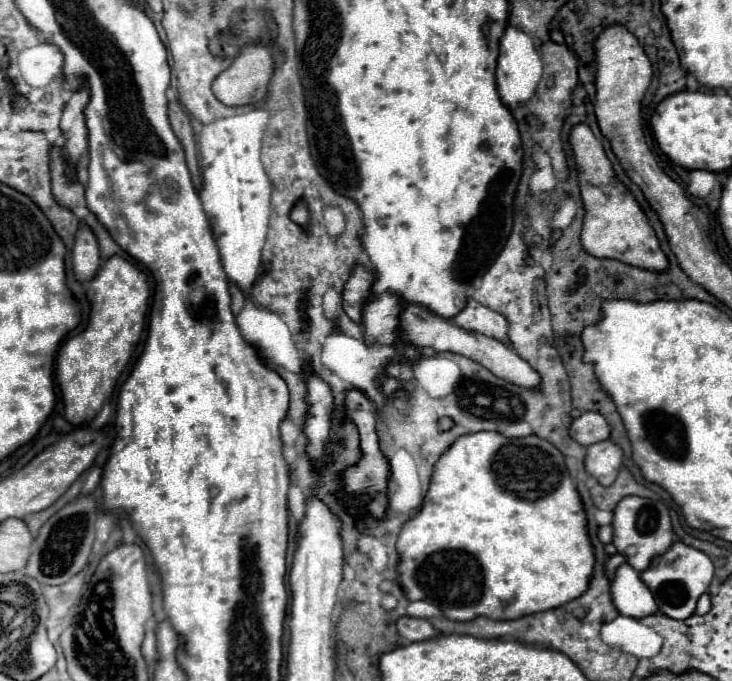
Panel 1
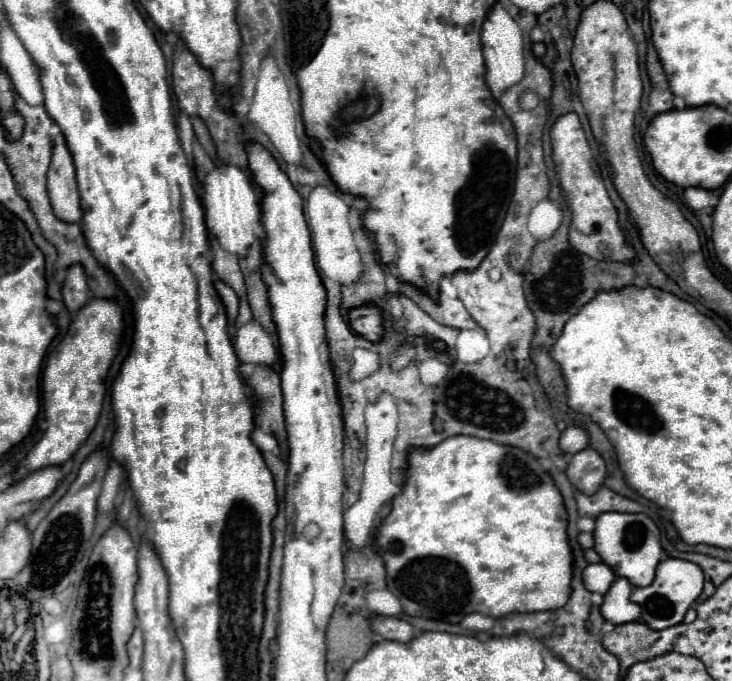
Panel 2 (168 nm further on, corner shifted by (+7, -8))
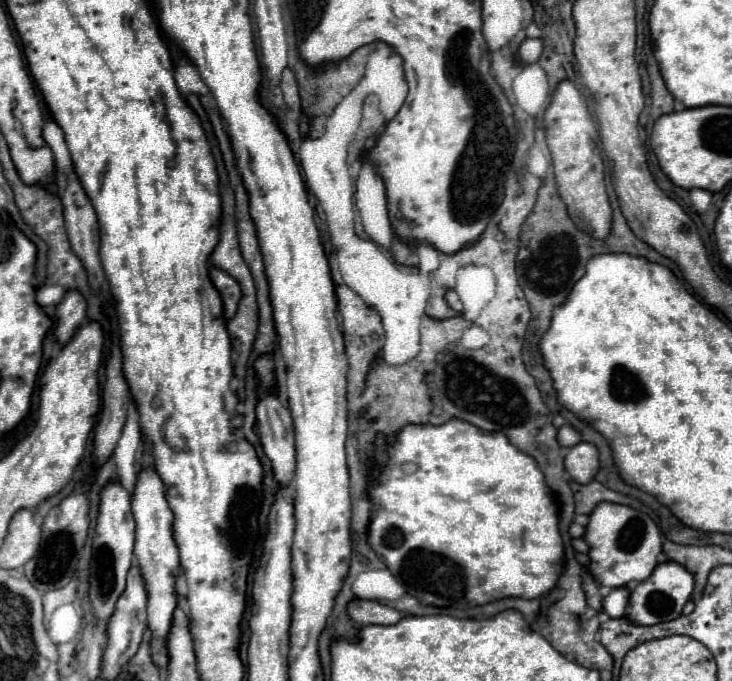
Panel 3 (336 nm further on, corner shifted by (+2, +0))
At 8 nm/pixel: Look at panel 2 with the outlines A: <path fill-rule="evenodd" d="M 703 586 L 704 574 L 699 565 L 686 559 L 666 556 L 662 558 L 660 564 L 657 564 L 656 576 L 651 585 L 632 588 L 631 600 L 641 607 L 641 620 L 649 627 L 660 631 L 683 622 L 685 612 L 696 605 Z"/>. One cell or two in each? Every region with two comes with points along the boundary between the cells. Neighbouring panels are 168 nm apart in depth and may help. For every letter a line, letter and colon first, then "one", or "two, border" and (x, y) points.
A: one

